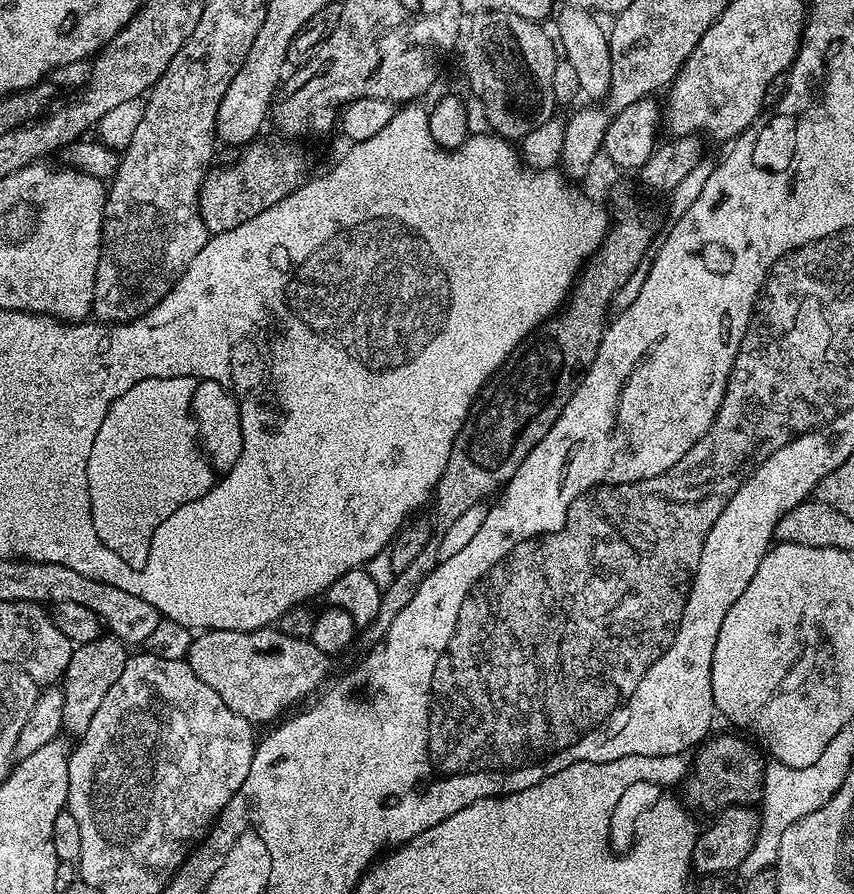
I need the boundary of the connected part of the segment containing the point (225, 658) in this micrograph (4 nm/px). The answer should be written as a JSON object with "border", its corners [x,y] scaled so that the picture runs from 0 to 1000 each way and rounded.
{"border":[[[315,700],[303,702],[296,707],[280,707],[279,705],[251,705],[249,702],[235,706],[226,715],[220,728],[218,740],[274,794],[274,799],[283,799],[283,803],[292,805],[296,812],[304,810],[317,811],[327,806],[333,795],[345,783],[356,783],[379,760],[384,756],[384,743],[386,735],[372,723],[368,723],[364,716],[345,716],[328,707],[327,701]]]}

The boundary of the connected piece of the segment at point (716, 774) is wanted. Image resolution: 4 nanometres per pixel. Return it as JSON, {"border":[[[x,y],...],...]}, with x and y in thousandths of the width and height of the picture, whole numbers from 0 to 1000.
{"border":[[[838,823],[826,827],[814,838],[815,872],[824,885],[824,895],[837,906],[857,900],[884,900],[895,889],[896,847],[879,827],[867,823]]]}

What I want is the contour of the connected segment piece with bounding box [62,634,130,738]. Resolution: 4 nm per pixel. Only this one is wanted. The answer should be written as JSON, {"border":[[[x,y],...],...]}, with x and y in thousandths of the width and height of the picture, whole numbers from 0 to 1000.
{"border":[[[130,709],[118,710],[117,715],[100,720],[90,720],[84,726],[82,745],[75,752],[73,768],[75,771],[75,812],[74,818],[81,824],[93,826],[101,821],[110,794],[119,790],[119,781],[129,773],[129,767],[138,763],[143,749],[148,749],[152,729],[142,716]]]}

